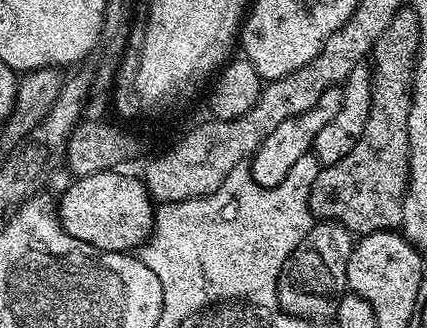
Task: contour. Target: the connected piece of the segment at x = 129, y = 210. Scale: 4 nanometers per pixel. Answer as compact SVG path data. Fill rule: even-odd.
M113 169L99 171L89 175L73 178L72 184L58 199L60 224L78 237L100 251L135 252L148 242L154 230L154 200L144 186L143 178L123 175L123 170Z

